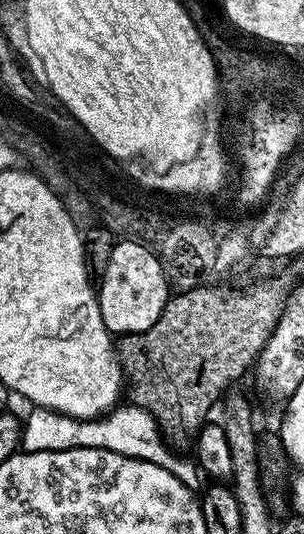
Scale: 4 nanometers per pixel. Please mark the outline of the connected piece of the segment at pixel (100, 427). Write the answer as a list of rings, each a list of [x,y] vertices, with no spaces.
[[[134,405],[116,406],[97,419],[74,419],[56,411],[42,409],[32,410],[27,423],[21,427],[21,447],[25,451],[64,451],[74,447],[92,447],[93,449],[109,449],[113,453],[121,453],[130,459],[144,459],[153,465],[161,465],[161,469],[169,469],[187,487],[198,488],[201,472],[190,458],[178,459],[172,448],[168,446],[159,430],[157,421],[148,411]]]

